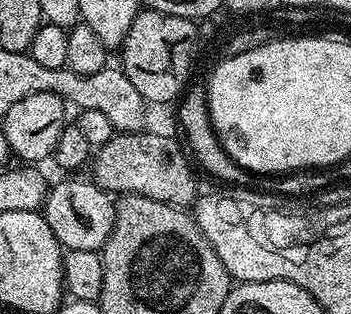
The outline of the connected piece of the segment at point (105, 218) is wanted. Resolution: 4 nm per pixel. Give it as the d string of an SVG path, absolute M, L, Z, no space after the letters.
M65 178L57 185L55 183L48 189L43 207L43 215L47 226L51 226L51 234L61 243L62 249L74 252L75 250L91 250L96 252L104 248L111 230L115 226L115 210L117 209L114 197L110 193L104 192L98 184L94 184L92 179L73 180L77 178Z

